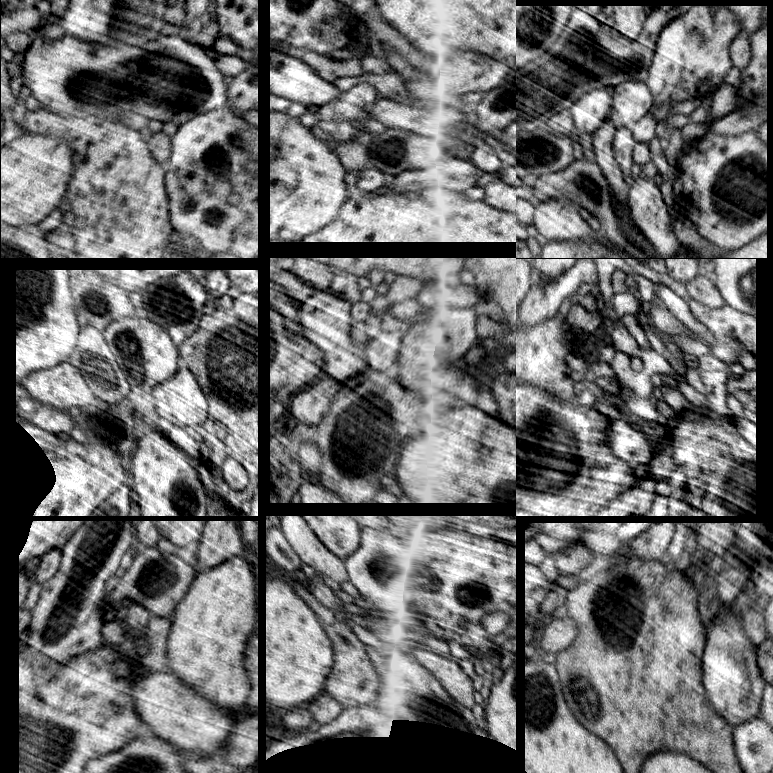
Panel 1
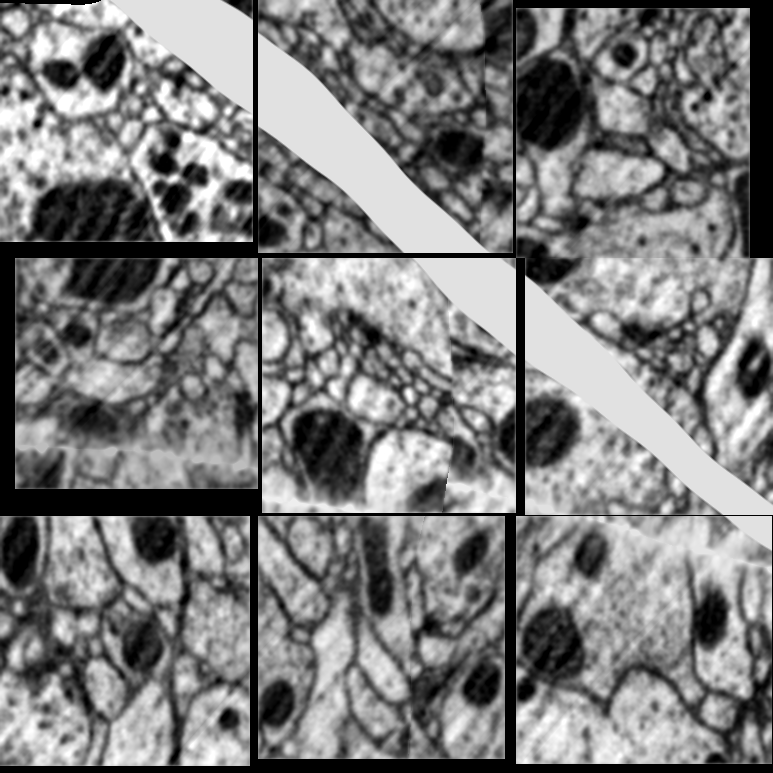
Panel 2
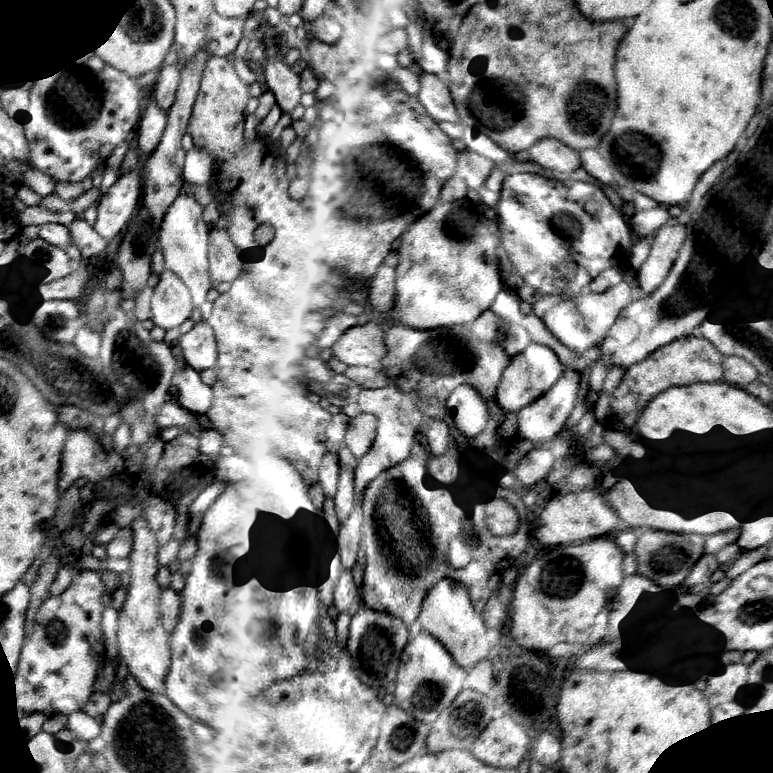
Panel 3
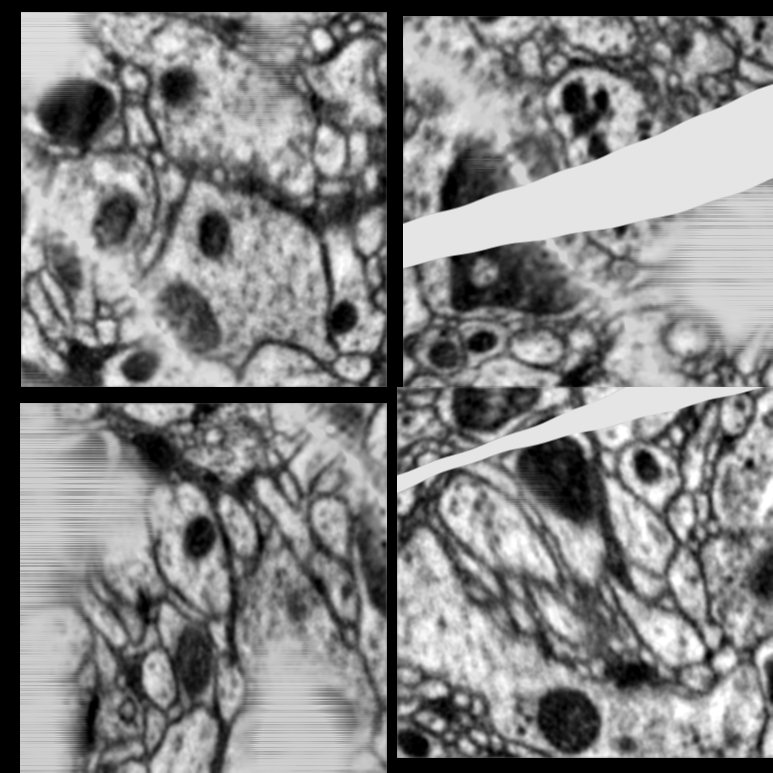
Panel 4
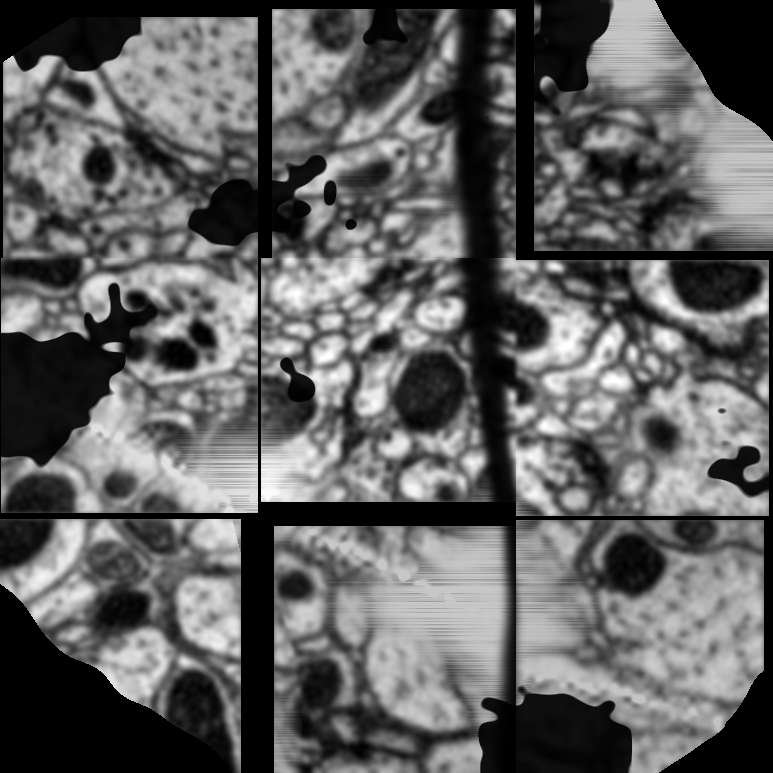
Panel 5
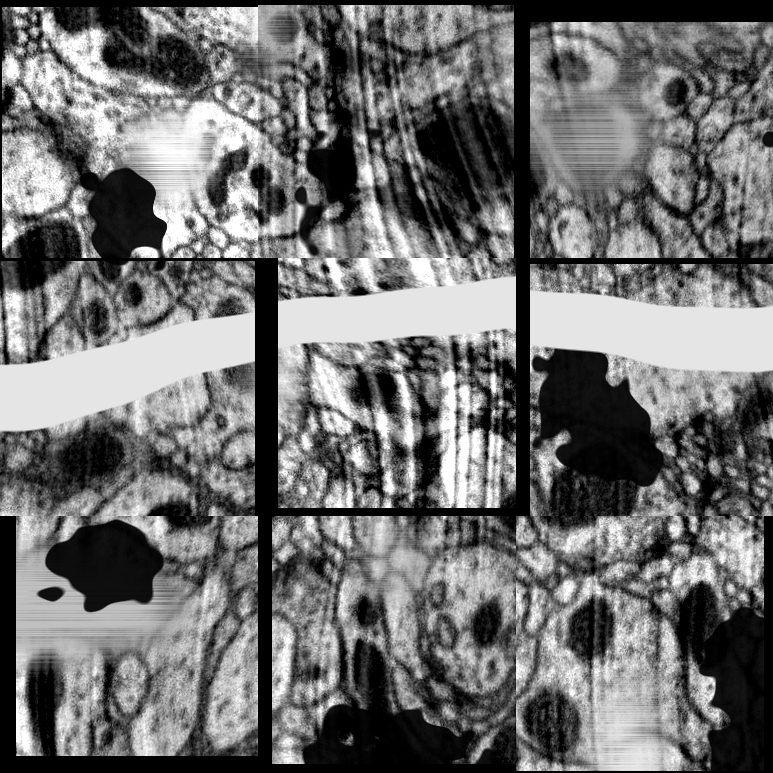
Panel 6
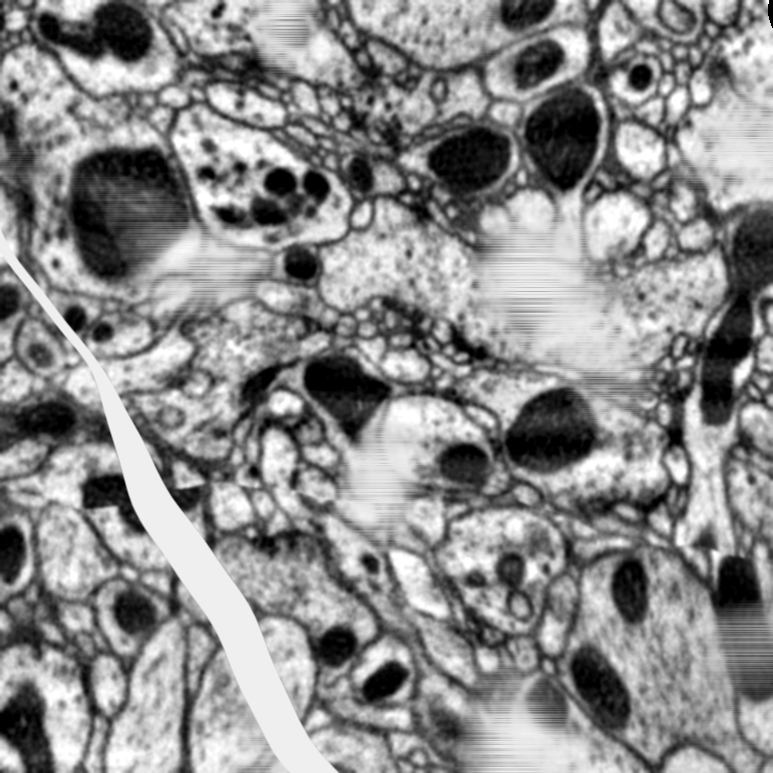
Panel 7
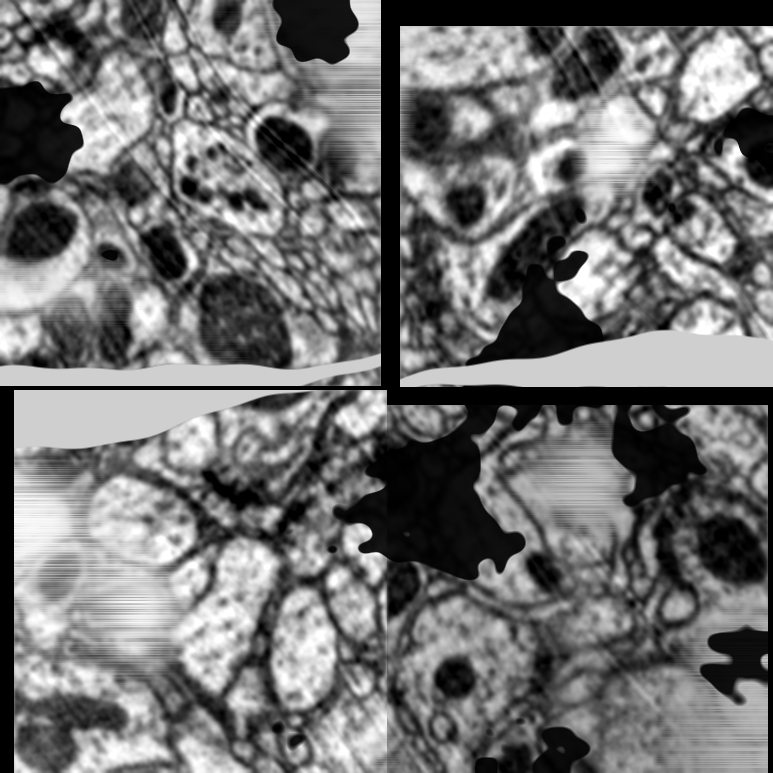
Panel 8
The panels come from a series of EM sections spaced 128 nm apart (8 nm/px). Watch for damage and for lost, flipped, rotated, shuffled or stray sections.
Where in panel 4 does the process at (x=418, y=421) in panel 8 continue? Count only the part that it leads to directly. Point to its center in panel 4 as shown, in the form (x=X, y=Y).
(x=405, y=753)

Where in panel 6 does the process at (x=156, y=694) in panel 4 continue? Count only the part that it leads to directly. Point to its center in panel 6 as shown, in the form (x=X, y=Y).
(x=128, y=677)

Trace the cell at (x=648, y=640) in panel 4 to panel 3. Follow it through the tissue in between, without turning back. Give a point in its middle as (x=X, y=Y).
(x=184, y=237)

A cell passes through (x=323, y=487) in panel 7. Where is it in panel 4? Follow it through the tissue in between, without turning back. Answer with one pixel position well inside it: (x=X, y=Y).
(x=331, y=524)

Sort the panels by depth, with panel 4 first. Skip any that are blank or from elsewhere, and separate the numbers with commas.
4, 2, 7, 6, 3, 1, 5, 8

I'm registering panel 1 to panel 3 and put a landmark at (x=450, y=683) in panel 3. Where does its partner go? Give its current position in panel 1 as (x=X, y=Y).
(x=132, y=367)

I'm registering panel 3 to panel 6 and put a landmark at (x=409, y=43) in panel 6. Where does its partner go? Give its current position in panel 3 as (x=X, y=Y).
(x=49, y=468)

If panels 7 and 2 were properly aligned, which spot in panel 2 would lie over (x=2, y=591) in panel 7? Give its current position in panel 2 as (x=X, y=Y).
(x=11, y=605)

